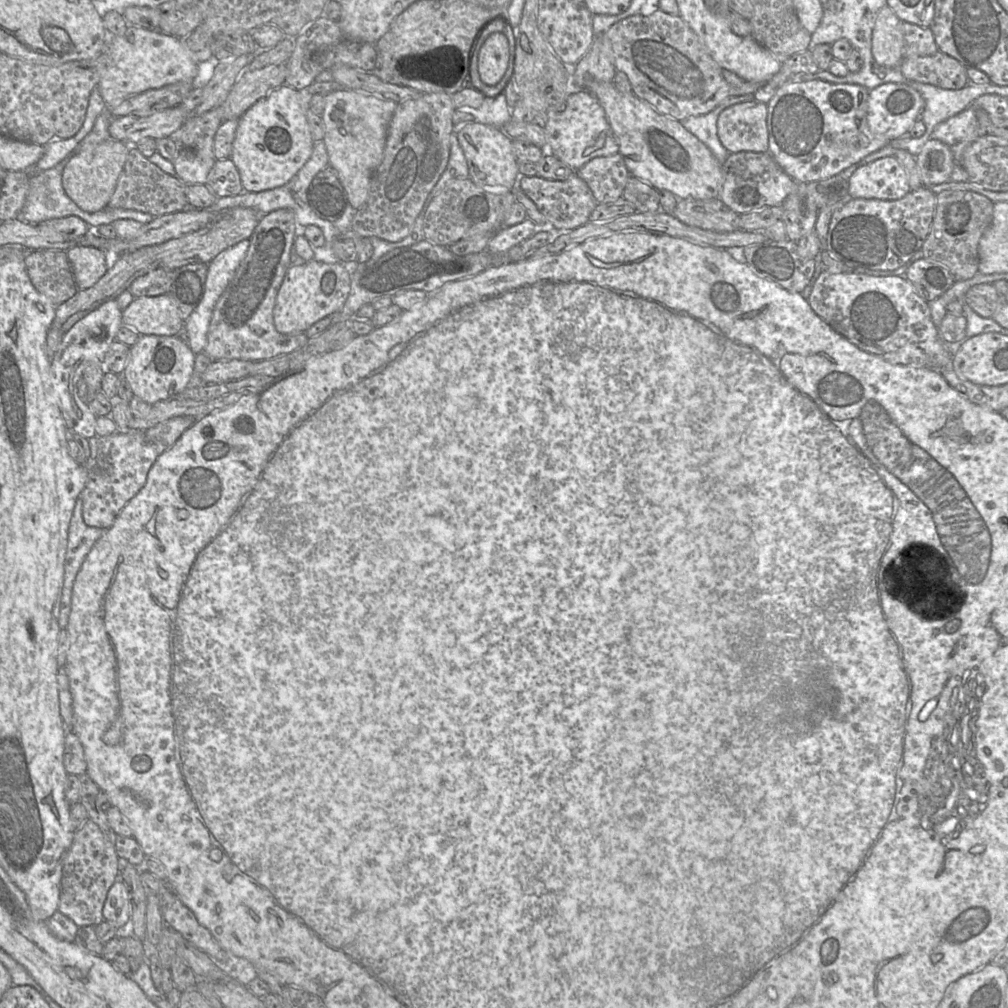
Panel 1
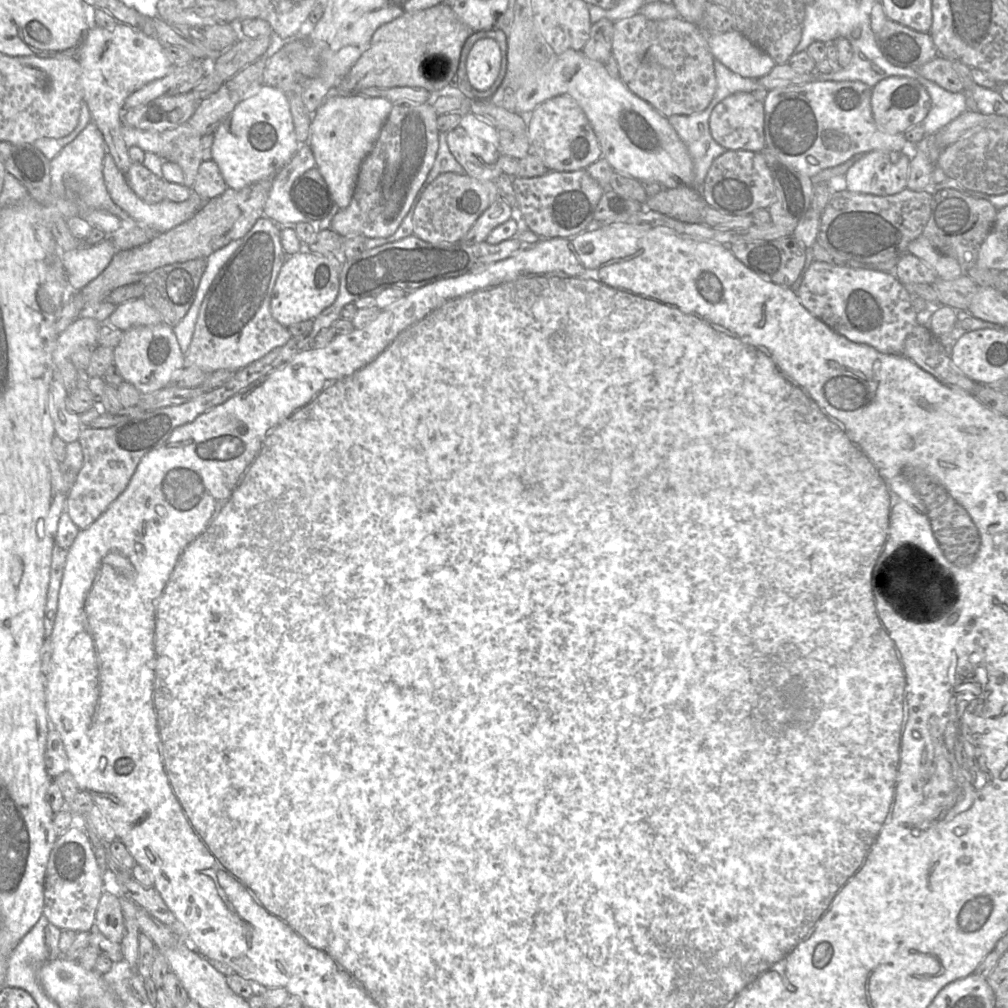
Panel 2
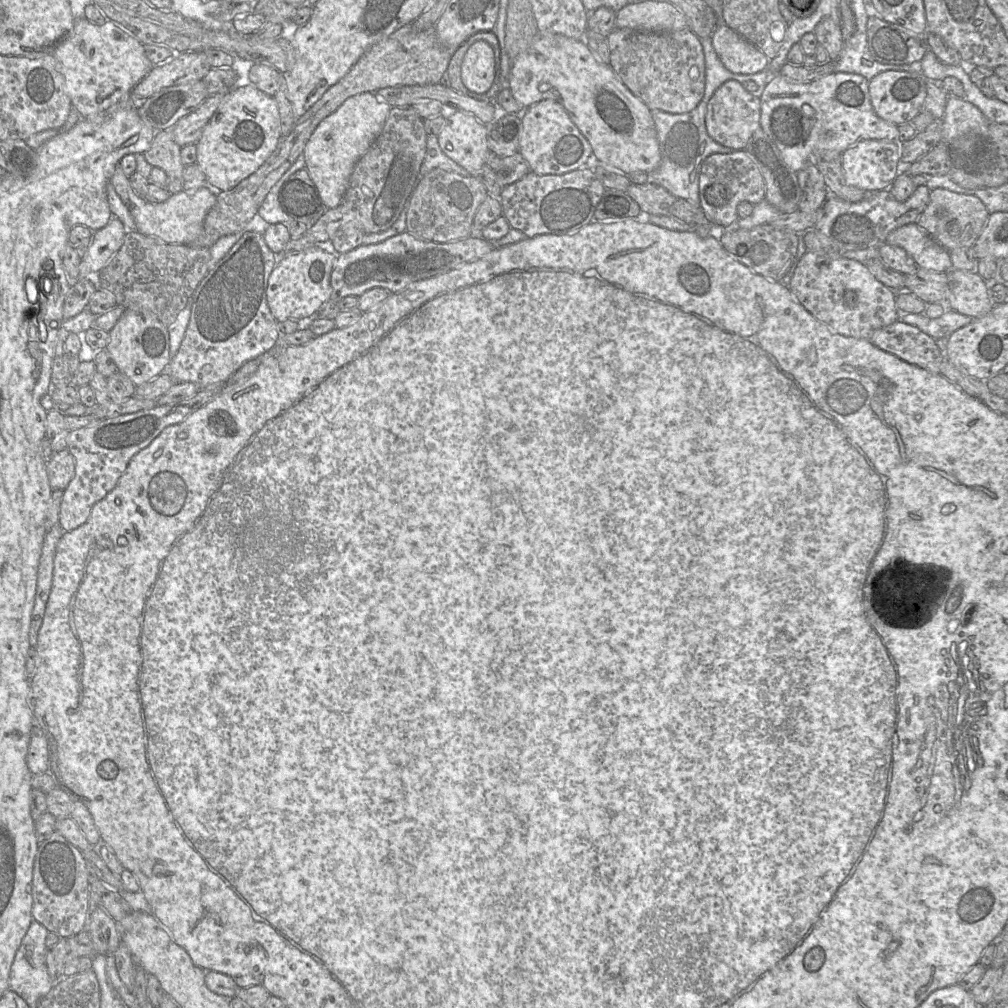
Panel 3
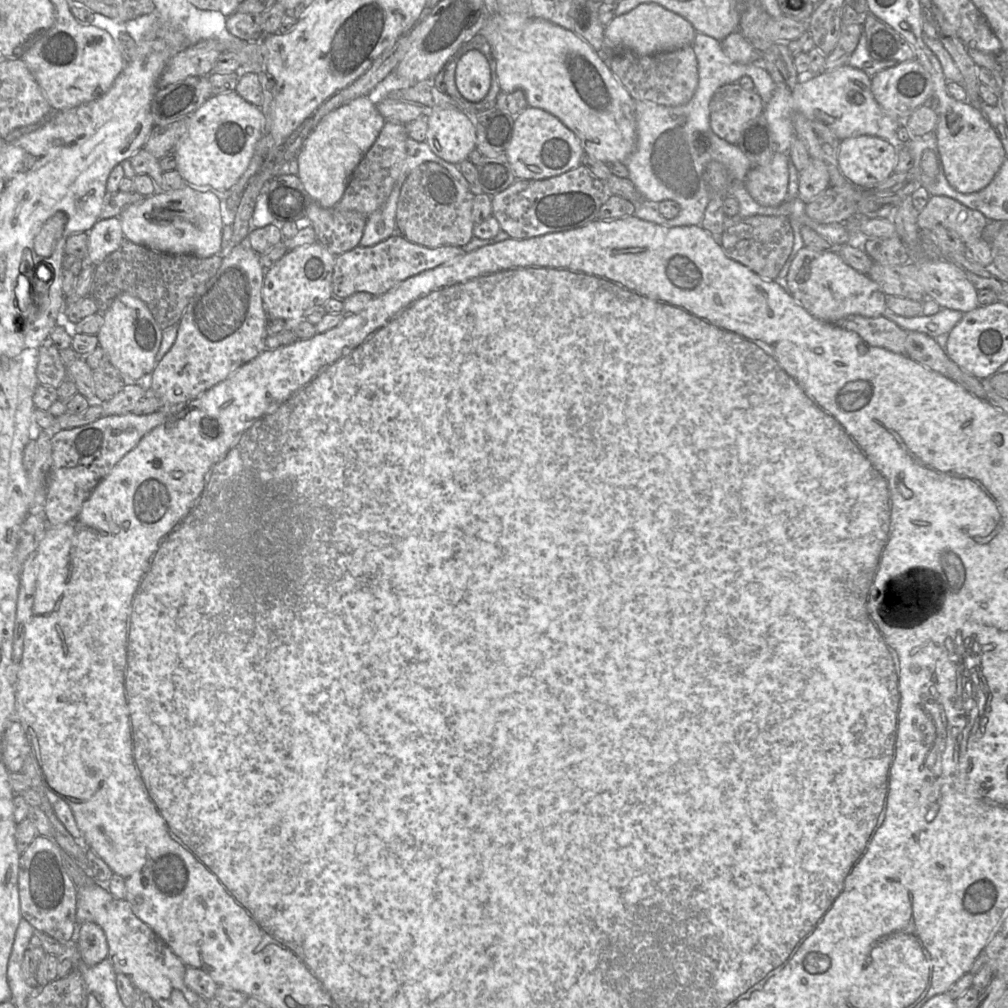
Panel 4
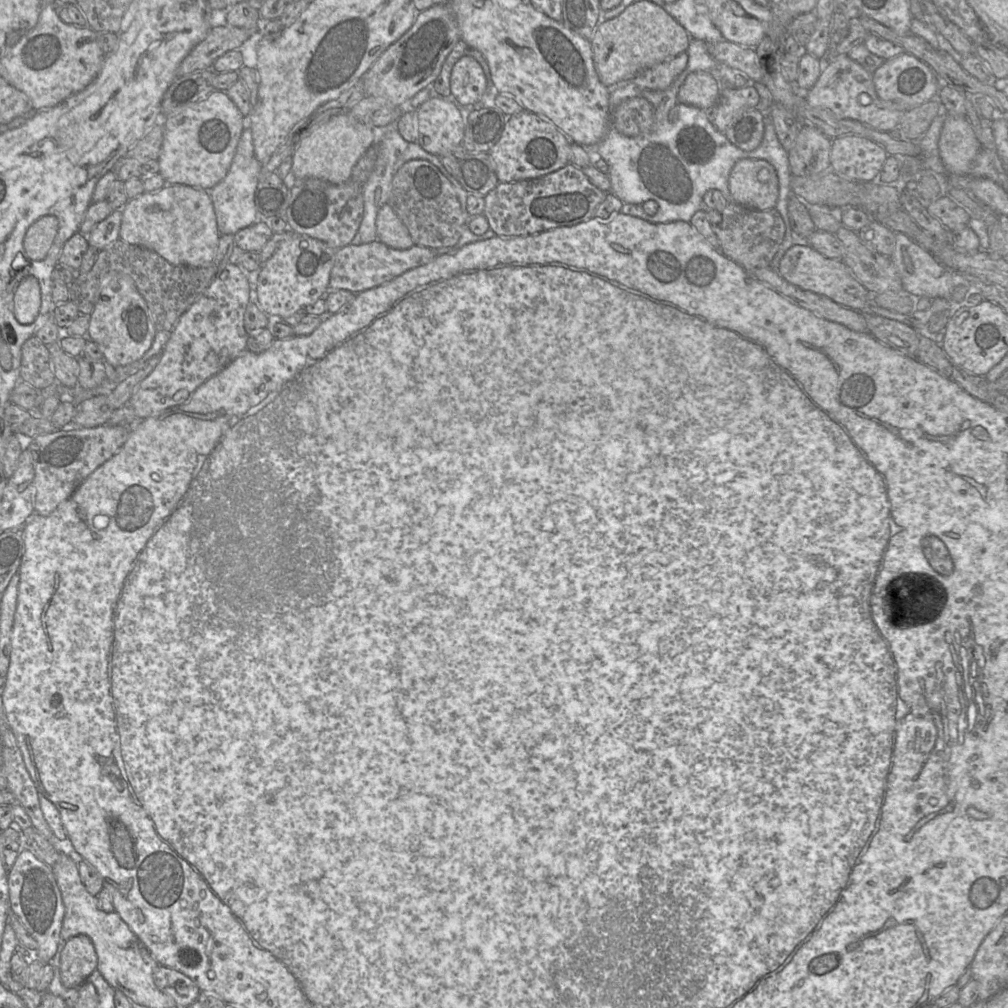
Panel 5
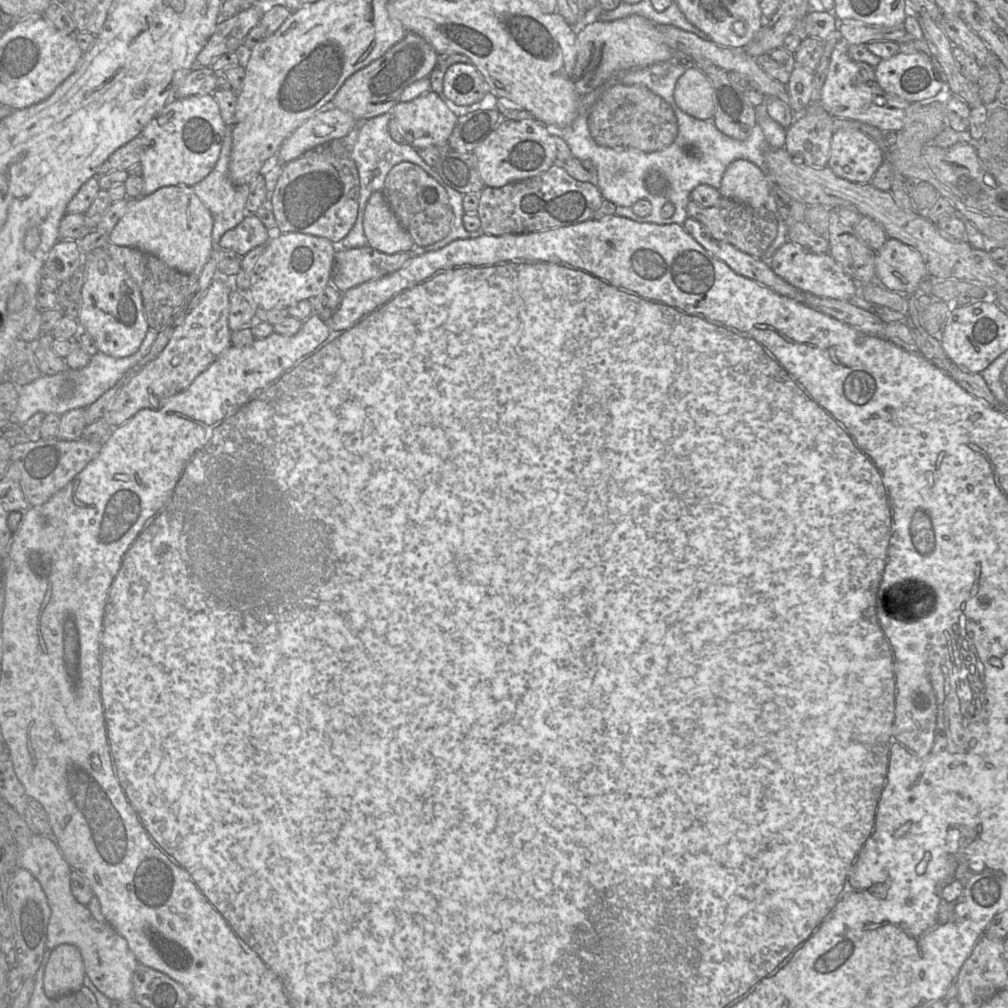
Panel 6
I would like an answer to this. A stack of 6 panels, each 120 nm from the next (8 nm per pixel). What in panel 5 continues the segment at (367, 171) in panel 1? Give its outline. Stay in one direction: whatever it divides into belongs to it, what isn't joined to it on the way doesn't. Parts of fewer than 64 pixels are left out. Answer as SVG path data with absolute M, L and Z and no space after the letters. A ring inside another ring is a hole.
M348 113L332 116L311 130L291 156L291 173L296 180L316 178L334 185L350 180L352 170L366 150L377 141L377 130L352 118Z

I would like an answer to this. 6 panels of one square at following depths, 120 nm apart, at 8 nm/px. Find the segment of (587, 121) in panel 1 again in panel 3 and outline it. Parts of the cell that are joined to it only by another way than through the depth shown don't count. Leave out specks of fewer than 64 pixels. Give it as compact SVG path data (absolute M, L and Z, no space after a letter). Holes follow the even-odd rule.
M542 100L518 117L522 124L518 152L528 163L530 172L539 175L563 175L584 166L592 166L593 149L590 143L559 102Z

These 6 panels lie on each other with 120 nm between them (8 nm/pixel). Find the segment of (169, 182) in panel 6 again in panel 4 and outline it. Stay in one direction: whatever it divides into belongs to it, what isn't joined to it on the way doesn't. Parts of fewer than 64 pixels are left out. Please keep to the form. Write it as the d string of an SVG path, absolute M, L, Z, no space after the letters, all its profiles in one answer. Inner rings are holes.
M235 90L212 95L187 117L187 128L174 151L176 170L185 181L207 185L220 192L230 190L247 169L257 142L265 134L265 117L259 107L245 101Z

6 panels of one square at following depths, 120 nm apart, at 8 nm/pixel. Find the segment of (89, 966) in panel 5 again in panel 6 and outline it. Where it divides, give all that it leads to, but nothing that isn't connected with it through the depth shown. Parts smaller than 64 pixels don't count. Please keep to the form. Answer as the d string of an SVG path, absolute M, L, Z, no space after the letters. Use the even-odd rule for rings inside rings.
M62 944L50 952L43 975L43 989L50 999L77 992L86 976L80 950L72 944Z

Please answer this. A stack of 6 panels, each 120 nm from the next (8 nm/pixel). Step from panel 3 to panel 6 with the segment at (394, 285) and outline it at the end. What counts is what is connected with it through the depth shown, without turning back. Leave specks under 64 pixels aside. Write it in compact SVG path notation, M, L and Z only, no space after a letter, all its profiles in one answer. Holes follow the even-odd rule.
M369 245L338 249L333 260L330 285L341 293L364 282L381 278L403 267L411 259L409 252L385 254Z

